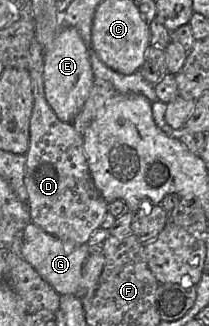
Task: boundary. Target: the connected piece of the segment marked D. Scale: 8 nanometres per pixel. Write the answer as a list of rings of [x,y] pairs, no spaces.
[[[36,38],[30,45],[28,70],[32,81],[33,108],[25,154],[24,184],[31,222],[63,242],[87,244],[108,212],[108,203],[92,181],[83,149],[83,134],[72,123],[62,122],[46,100],[44,51]]]

